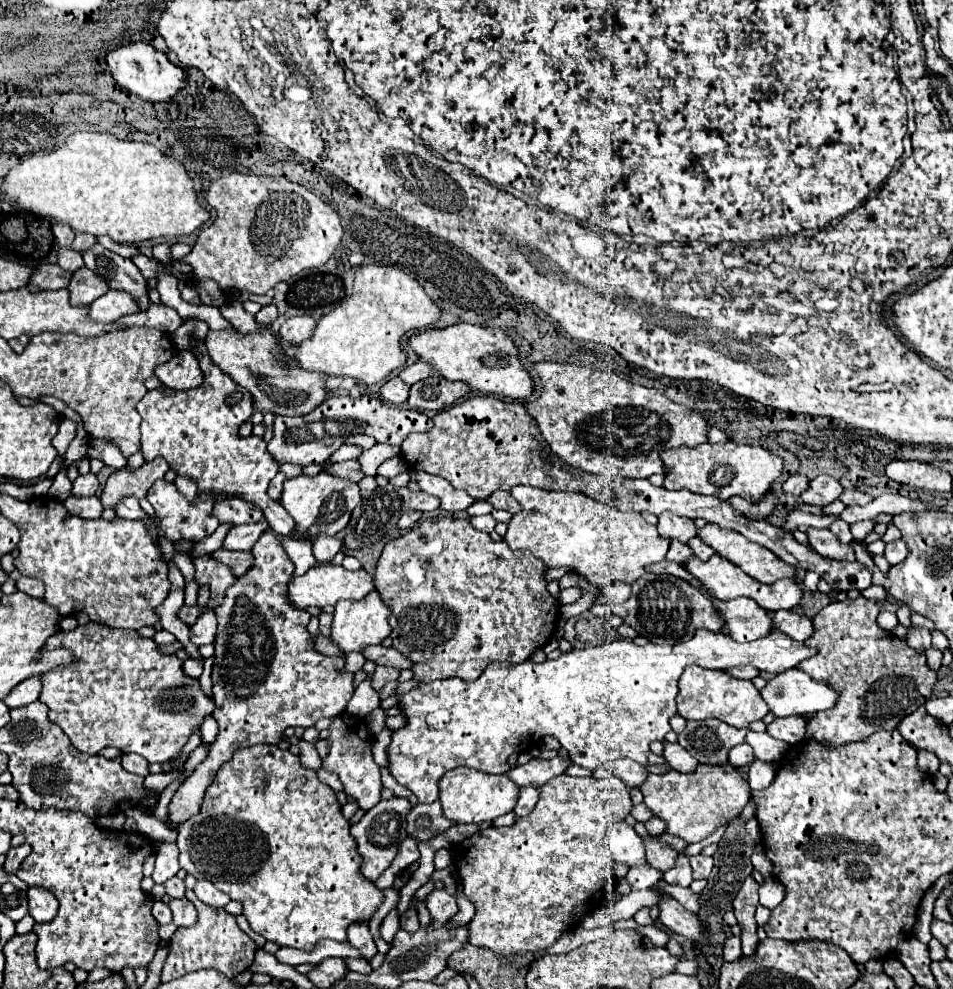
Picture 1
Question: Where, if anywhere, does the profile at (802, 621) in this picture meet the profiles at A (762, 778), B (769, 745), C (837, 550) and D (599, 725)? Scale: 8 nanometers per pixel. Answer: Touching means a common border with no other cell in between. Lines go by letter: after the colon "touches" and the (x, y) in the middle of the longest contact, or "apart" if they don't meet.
A: apart
B: apart
C: apart
D: touches (788, 636)

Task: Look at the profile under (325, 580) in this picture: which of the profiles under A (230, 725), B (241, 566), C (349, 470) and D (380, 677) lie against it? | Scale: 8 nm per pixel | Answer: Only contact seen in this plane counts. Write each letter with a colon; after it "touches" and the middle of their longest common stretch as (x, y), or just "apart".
A: touches (286, 597)
B: apart
C: apart
D: apart

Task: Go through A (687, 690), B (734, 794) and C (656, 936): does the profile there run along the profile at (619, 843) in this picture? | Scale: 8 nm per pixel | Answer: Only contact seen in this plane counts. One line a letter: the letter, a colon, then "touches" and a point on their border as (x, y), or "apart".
A: apart
B: apart
C: apart

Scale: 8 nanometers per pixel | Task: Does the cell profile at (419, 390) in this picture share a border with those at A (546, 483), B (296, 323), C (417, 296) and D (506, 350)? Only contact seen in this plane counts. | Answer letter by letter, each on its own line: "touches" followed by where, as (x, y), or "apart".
A: touches (445, 408)
B: apart
C: apart
D: touches (454, 380)

